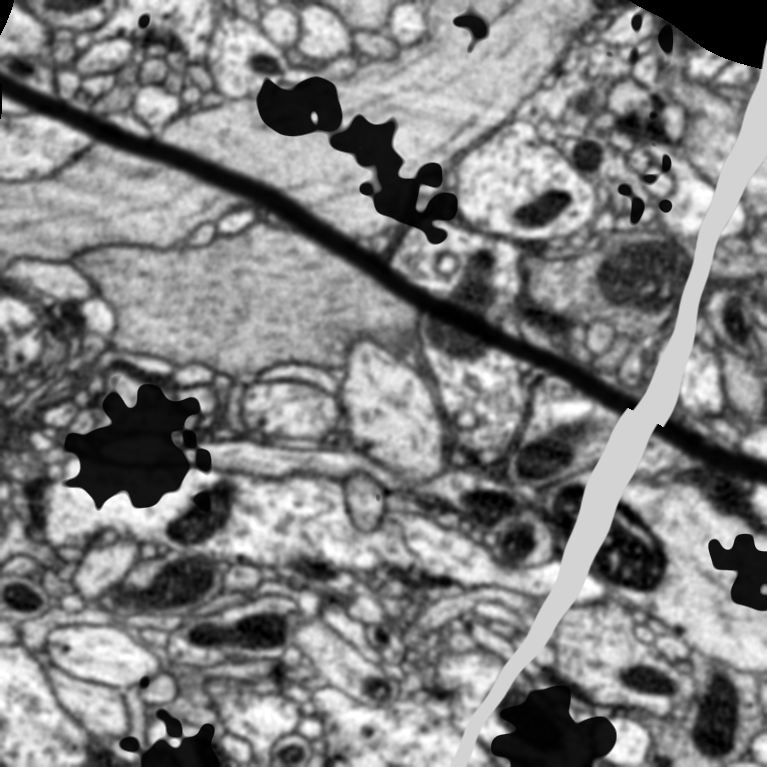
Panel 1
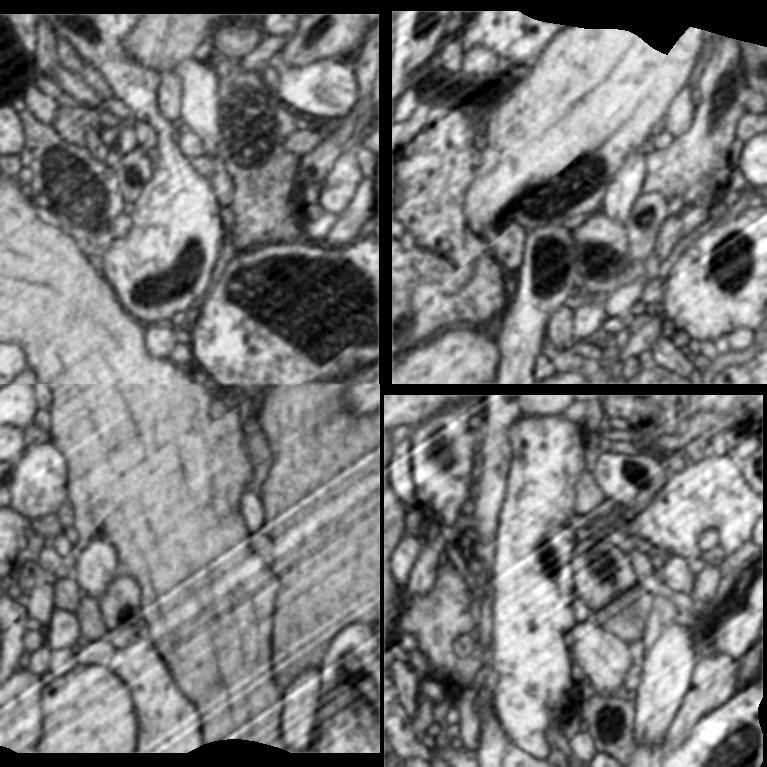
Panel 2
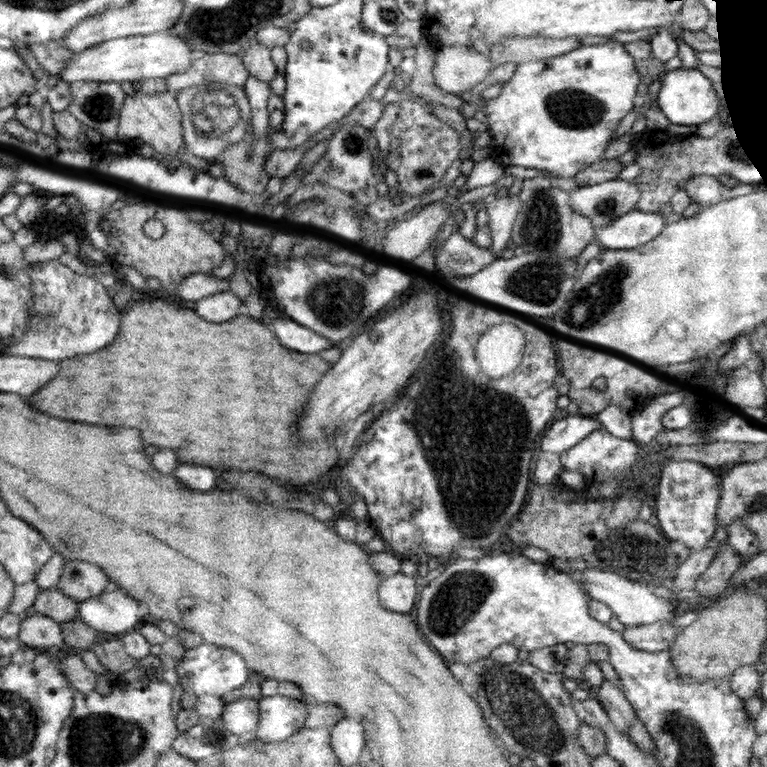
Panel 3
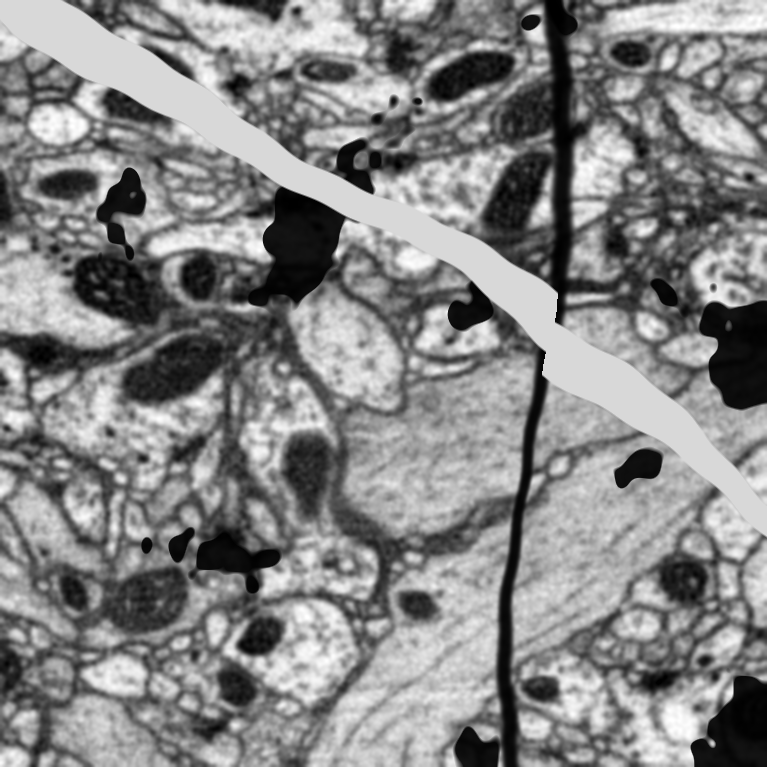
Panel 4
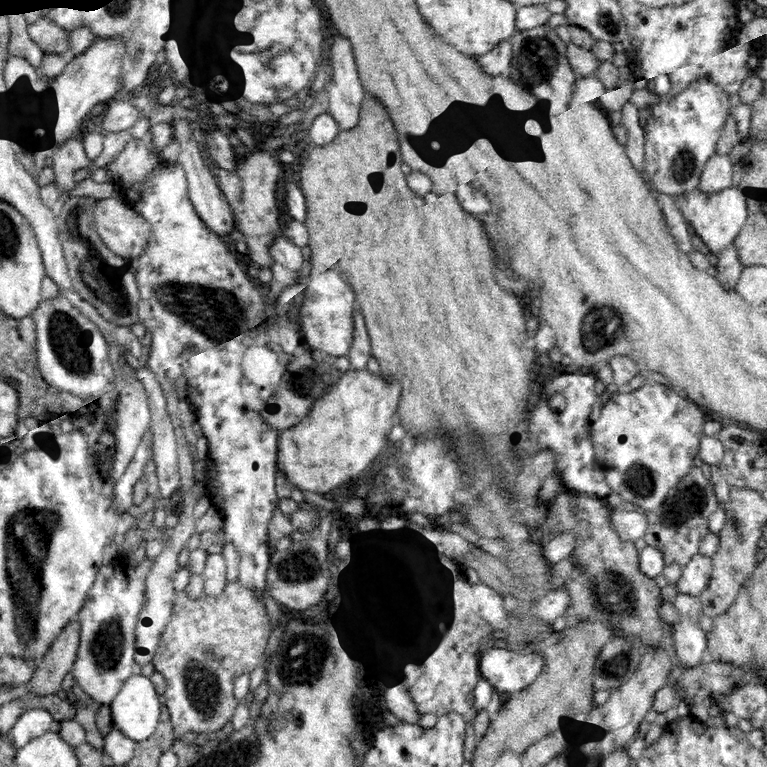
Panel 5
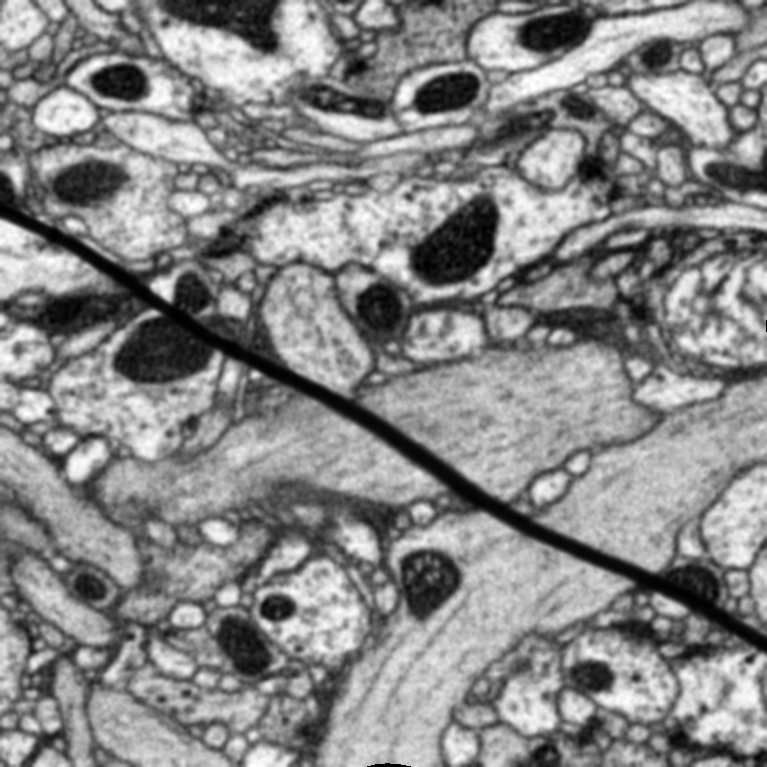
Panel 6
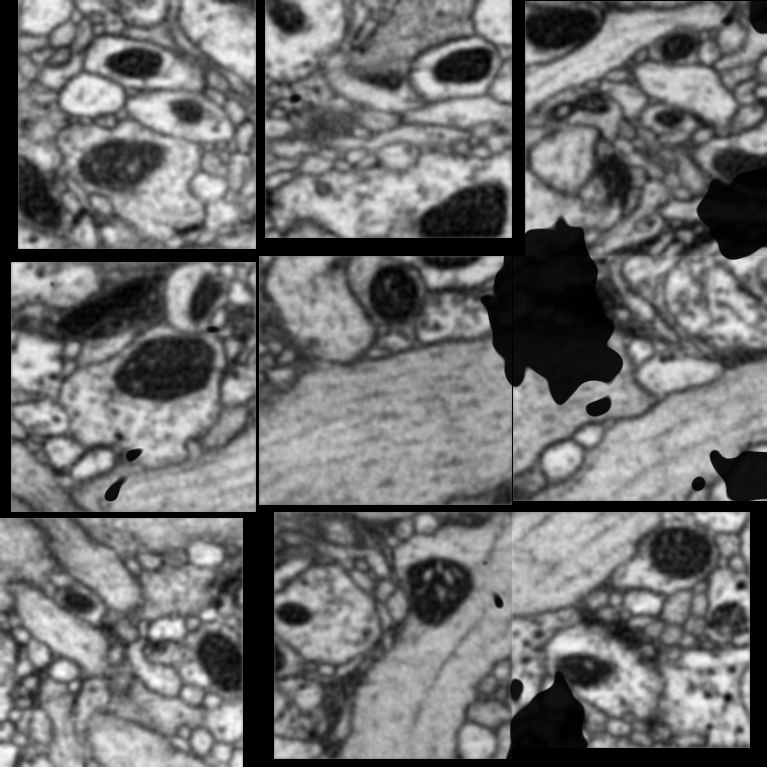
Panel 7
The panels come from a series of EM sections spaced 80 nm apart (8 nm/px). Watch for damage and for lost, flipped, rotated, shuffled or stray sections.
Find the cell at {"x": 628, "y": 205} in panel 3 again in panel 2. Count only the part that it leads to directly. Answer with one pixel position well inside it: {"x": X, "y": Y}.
{"x": 647, "y": 214}

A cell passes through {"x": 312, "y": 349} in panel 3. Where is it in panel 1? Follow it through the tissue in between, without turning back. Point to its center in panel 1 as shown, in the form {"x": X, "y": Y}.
{"x": 320, "y": 376}

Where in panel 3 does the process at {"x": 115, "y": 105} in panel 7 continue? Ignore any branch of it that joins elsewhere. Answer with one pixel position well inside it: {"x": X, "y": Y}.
{"x": 684, "y": 97}

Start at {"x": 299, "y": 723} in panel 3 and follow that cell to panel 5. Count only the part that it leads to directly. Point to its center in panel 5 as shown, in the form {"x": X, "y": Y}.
{"x": 716, "y": 215}

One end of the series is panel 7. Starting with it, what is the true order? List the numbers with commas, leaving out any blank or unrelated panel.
7, 6, 5, 4, 1, 2, 3

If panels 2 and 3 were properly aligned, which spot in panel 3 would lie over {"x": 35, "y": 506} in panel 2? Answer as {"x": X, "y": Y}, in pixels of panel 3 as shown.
{"x": 182, "y": 672}

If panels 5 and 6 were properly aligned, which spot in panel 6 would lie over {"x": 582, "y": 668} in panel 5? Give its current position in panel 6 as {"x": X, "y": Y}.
{"x": 85, "y": 546}

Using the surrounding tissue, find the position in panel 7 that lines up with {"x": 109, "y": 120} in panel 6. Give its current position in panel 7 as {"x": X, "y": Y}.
{"x": 132, "y": 103}

